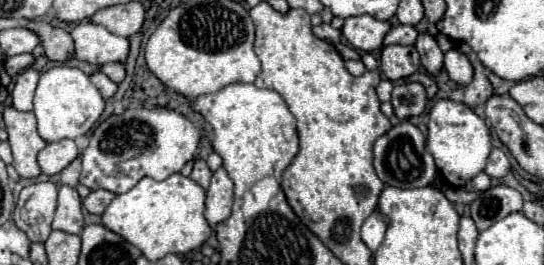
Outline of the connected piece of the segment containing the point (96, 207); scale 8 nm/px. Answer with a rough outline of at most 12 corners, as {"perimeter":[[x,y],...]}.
{"perimeter":[[93,189],[83,205],[89,213],[101,215],[115,193]]}

